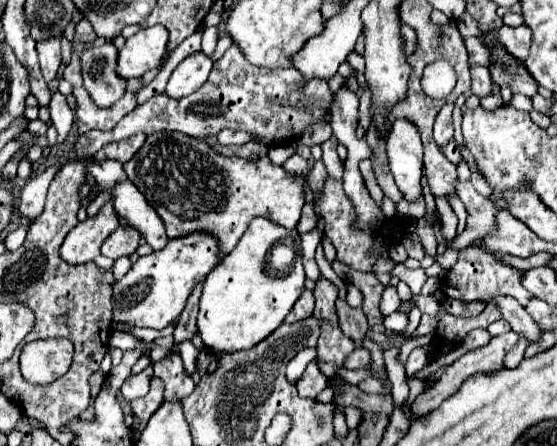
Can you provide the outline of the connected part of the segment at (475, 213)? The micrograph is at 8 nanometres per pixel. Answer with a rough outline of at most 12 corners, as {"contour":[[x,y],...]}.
{"contour":[[456,180],[466,206],[466,230],[448,244],[470,246],[494,226],[494,204],[480,196],[472,182]]}

